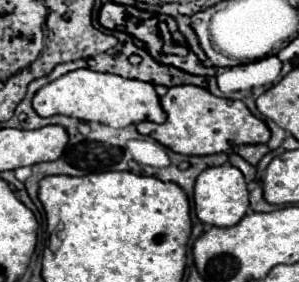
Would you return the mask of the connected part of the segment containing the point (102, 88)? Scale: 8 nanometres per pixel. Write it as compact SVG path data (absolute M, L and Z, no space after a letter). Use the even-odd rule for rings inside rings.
M87 68L69 72L45 84L33 98L33 110L41 118L61 114L61 116L71 116L71 118L85 120L85 122L107 124L111 128L125 128L129 124L139 124L145 120L163 124L167 120L159 104L159 96L155 94L155 88L149 82L129 80L129 78L121 78L115 74L93 72Z

